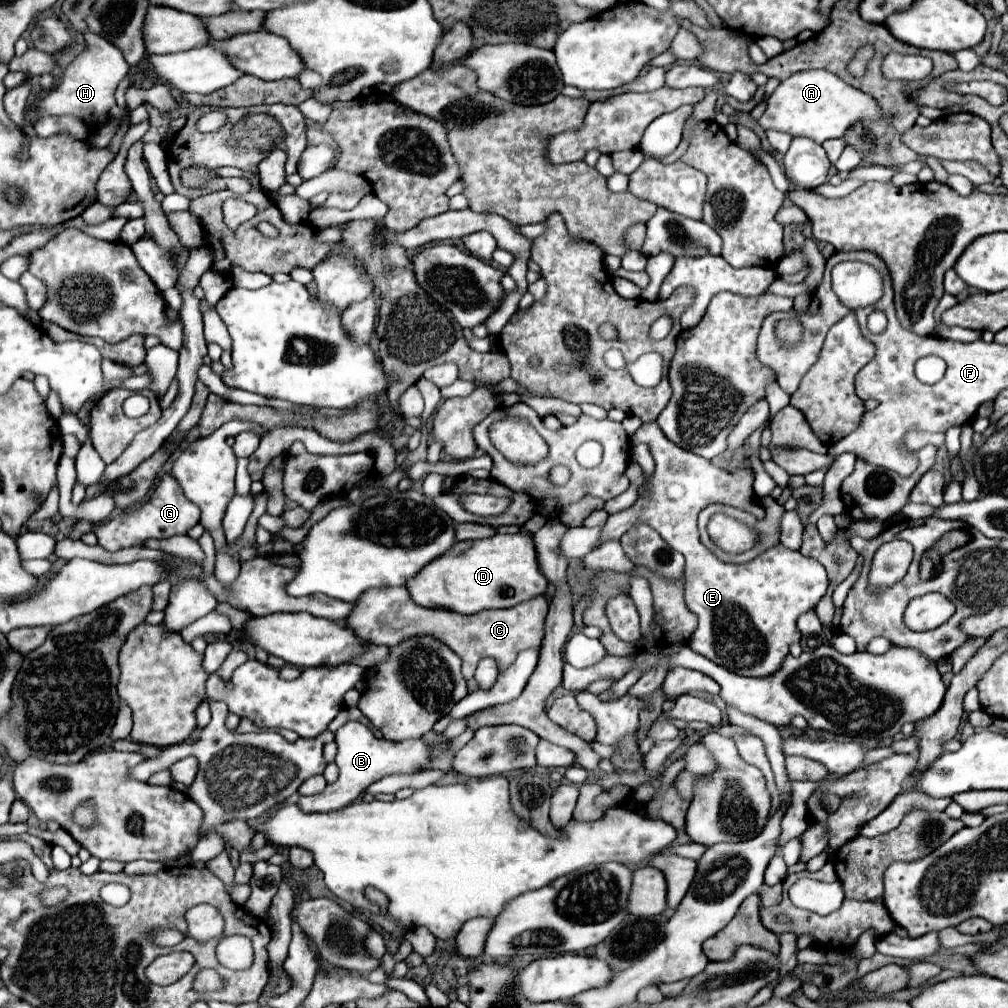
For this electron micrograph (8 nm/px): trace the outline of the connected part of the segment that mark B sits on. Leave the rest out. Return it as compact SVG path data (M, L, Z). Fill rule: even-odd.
M347 722L345 726L341 726L335 732L335 742L339 746L339 752L335 758L335 764L339 766L339 778L337 778L337 782L327 784L327 788L321 794L301 796L299 806L305 812L333 812L343 806L349 806L373 782L377 782L389 774L413 774L419 768L423 768L431 756L431 748L425 744L423 738L403 740L403 742L379 740L361 722Z

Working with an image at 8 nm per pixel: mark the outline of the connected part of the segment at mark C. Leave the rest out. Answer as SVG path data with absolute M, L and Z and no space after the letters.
M405 586L377 588L361 594L361 600L353 604L353 616L343 620L345 628L353 628L361 640L373 640L373 644L395 646L409 636L433 636L445 642L457 656L463 660L463 676L469 680L475 674L477 662L485 656L491 656L499 662L503 672L521 650L539 648L545 634L545 616L547 616L547 598L535 596L527 602L521 602L507 610L481 610L471 616L463 616L451 610L429 610L413 604Z

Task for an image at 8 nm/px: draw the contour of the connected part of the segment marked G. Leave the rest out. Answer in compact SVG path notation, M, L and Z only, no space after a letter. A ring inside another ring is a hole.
M167 472L159 484L155 486L151 498L139 506L127 508L123 512L117 512L115 516L111 516L109 520L101 522L95 526L95 536L99 540L99 544L105 550L121 550L121 548L129 548L129 546L143 546L145 540L149 538L169 538L169 536L177 536L177 534L187 534L189 528L193 528L195 524L199 524L199 508L197 504L193 504L191 500L187 500L187 496L181 492L181 486L173 480L173 474Z

